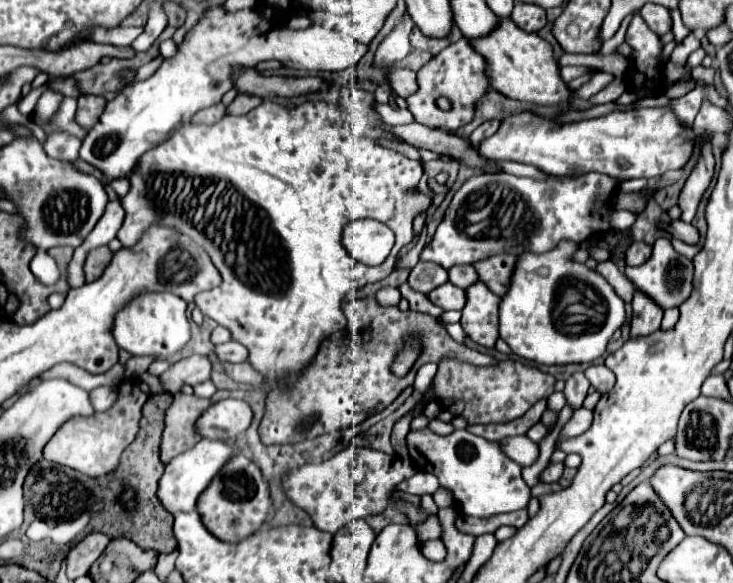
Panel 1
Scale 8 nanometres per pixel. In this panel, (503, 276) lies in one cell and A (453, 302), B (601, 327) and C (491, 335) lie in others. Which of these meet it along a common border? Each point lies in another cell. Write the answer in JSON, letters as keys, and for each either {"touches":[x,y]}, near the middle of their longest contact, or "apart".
{"A":"apart","B":{"touches":[511,277]},"C":{"touches":[490,289]}}

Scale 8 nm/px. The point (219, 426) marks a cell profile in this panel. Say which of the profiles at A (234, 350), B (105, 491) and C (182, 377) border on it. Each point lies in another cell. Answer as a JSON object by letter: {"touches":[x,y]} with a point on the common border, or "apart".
{"A":"apart","B":"apart","C":"apart"}

